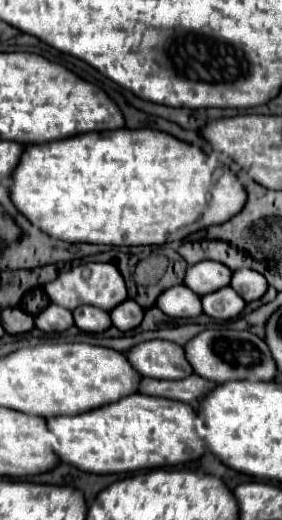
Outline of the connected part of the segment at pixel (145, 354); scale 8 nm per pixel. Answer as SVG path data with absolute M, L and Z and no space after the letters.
M146 341L128 351L128 359L144 377L184 379L194 373L186 363L184 347L172 341Z

